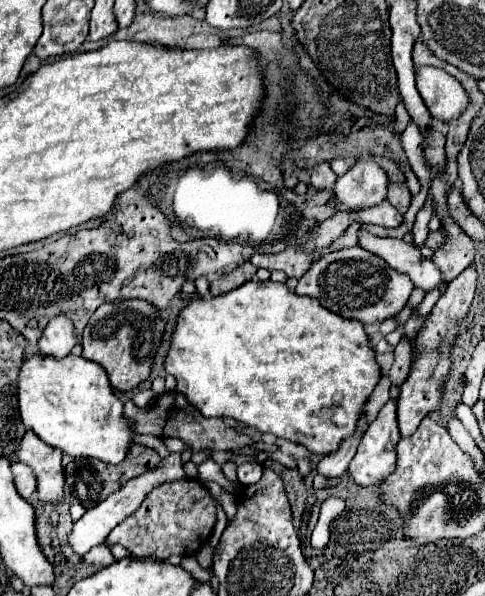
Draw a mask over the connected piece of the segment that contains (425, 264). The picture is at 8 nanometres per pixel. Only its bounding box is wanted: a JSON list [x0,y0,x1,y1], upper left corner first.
[357,228,441,292]

